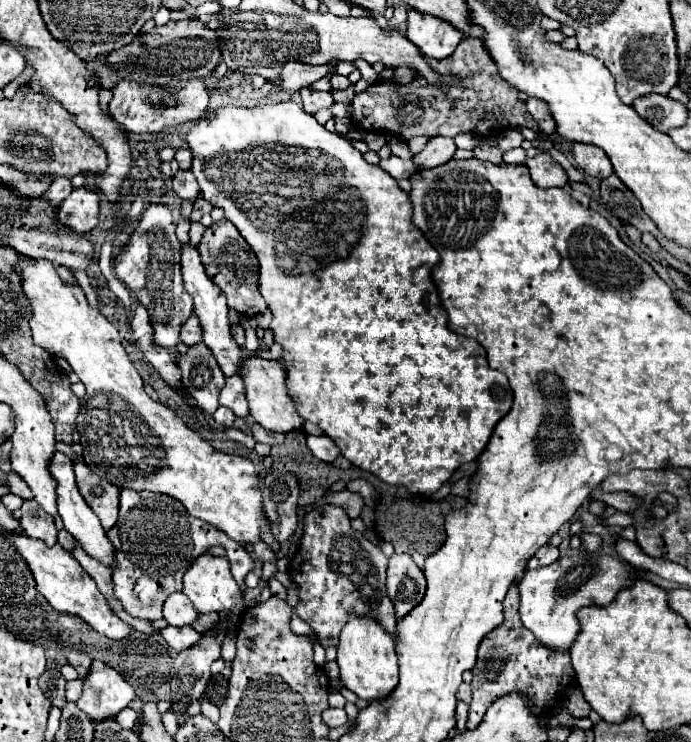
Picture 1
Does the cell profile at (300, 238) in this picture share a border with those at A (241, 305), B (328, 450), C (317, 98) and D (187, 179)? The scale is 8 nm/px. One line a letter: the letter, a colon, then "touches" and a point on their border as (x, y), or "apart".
A: touches (254, 254)
B: touches (333, 441)
C: touches (306, 111)
D: touches (196, 179)

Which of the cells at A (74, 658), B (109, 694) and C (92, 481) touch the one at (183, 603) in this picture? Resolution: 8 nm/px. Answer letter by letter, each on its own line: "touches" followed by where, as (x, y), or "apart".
A: apart
B: apart
C: apart

